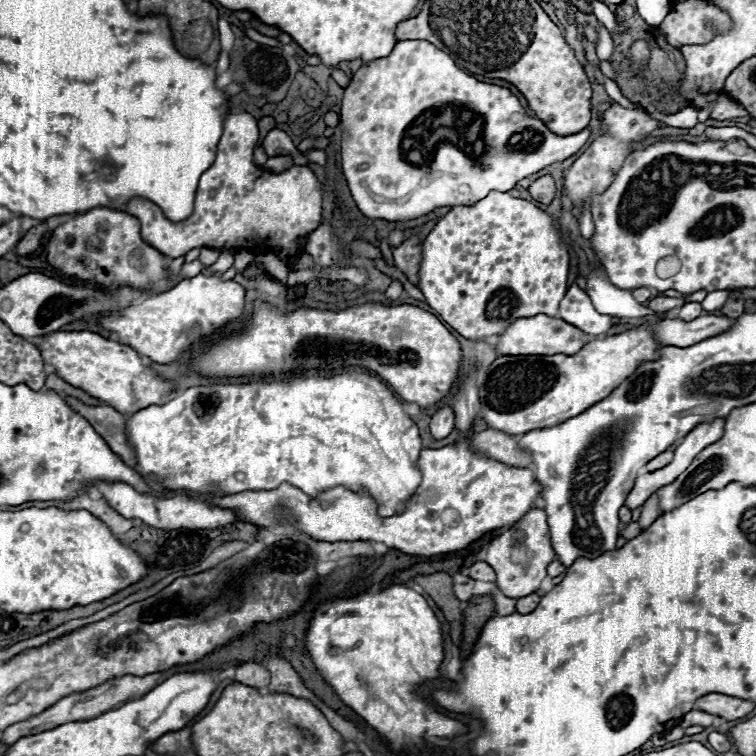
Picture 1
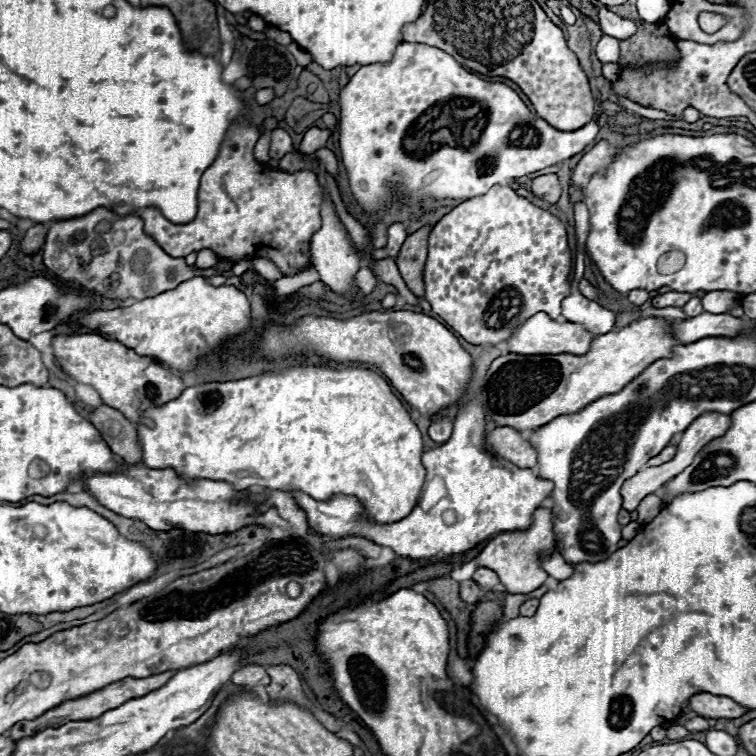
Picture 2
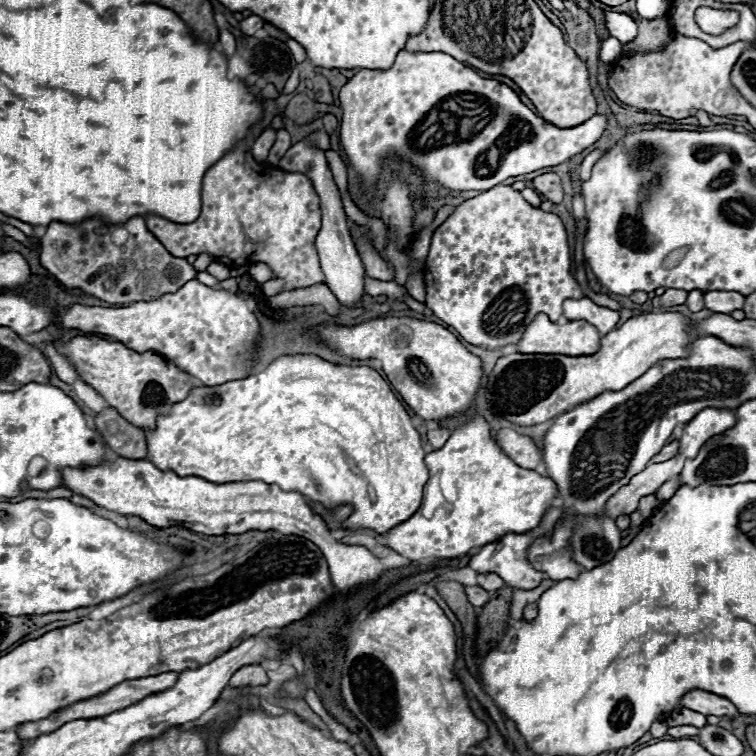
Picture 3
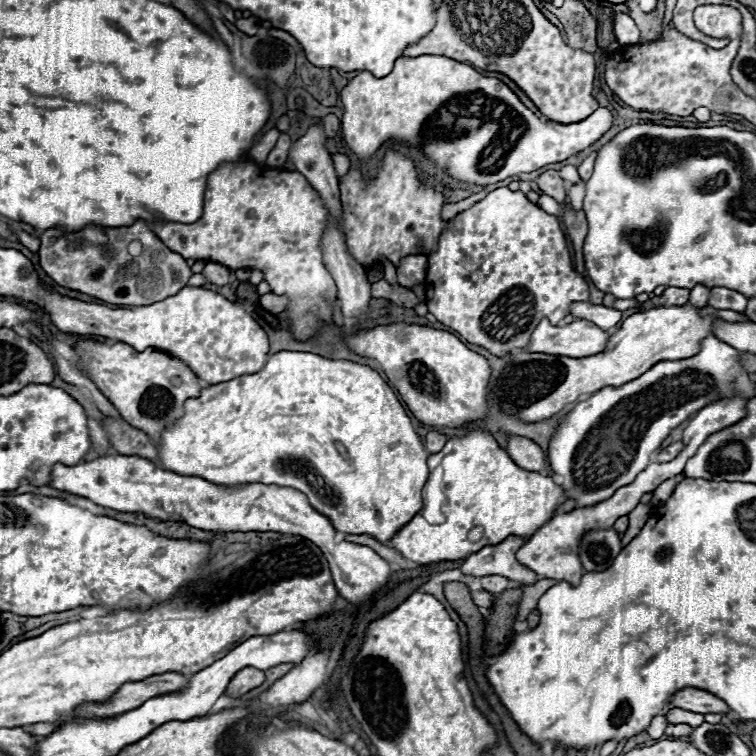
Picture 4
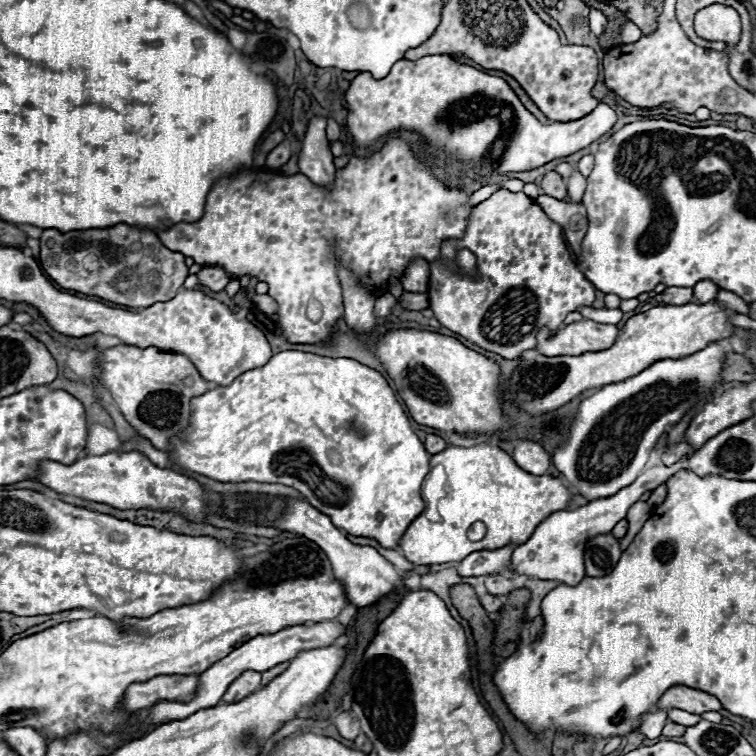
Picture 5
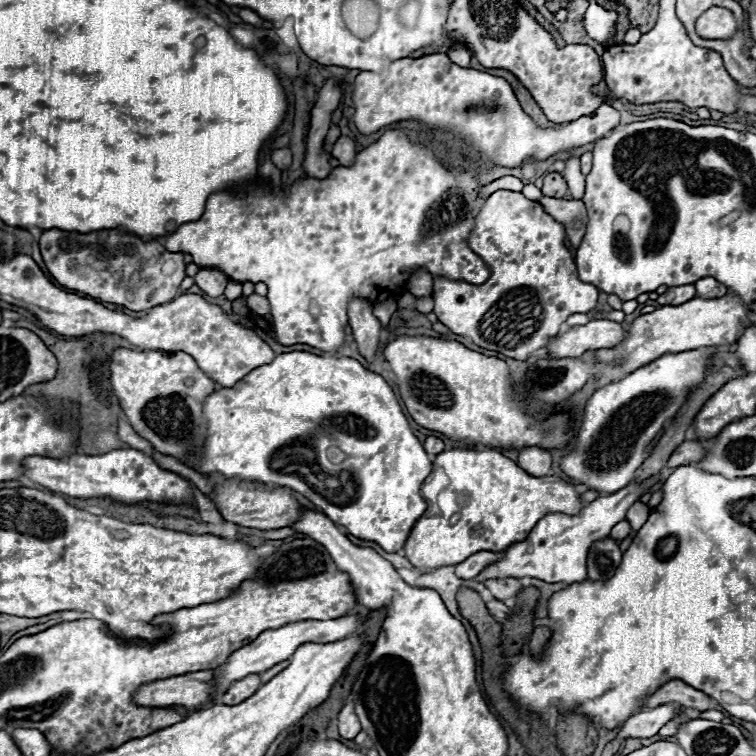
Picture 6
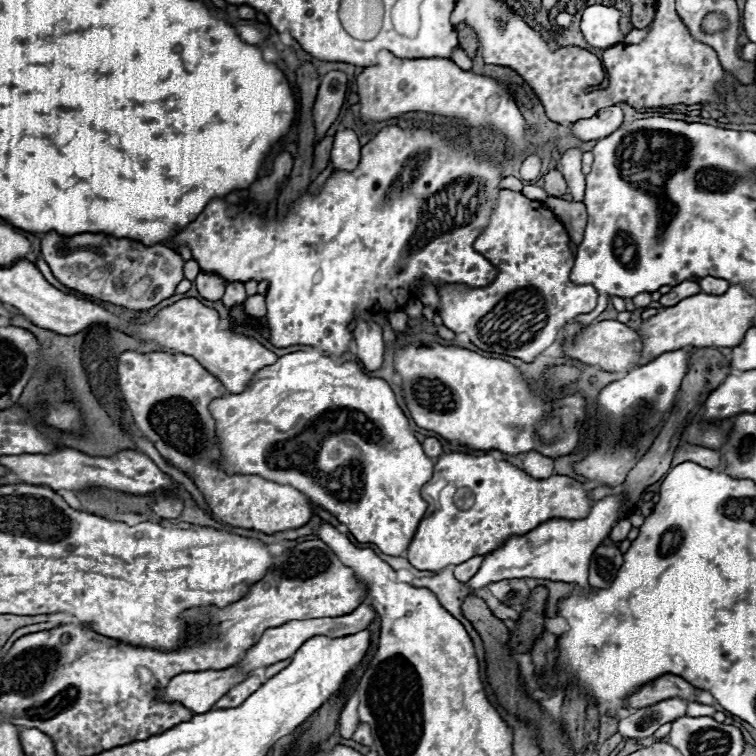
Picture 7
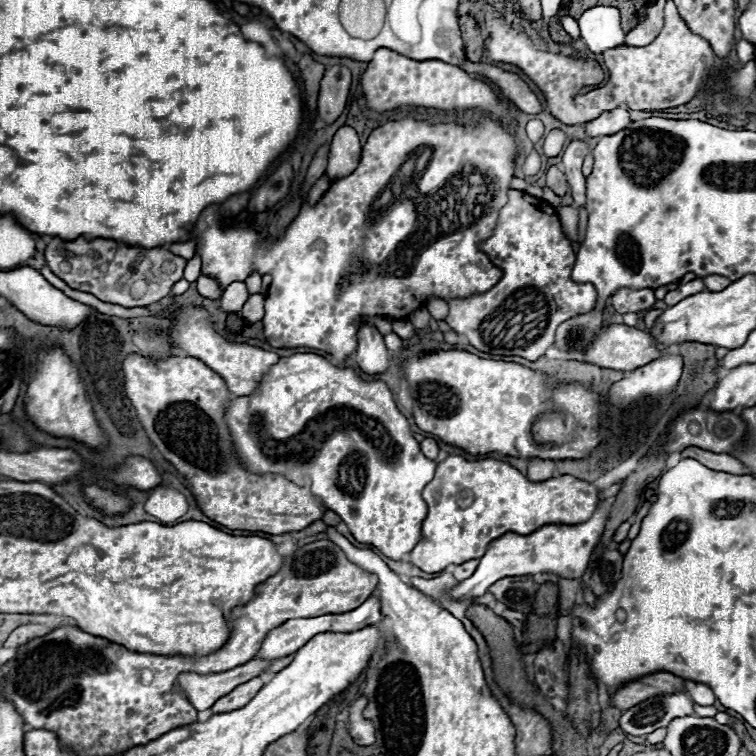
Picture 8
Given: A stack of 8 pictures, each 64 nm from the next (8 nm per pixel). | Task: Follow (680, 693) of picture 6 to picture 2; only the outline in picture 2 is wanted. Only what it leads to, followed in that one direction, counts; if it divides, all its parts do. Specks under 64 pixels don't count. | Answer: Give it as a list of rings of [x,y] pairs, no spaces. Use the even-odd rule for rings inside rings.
[[[706,692],[692,696],[688,708],[706,718],[728,718],[728,720],[740,718],[748,712],[748,708],[740,706],[728,696],[716,696],[716,694],[706,694]]]

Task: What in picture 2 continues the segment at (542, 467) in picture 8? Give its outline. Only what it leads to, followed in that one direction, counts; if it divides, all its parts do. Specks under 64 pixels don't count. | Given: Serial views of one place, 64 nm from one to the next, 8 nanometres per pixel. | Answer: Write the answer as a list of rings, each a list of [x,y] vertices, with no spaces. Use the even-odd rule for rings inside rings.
[[[494,428],[486,434],[486,446],[500,458],[516,464],[518,468],[534,468],[536,466],[536,450],[528,446],[528,442],[520,436],[520,432],[512,428]]]

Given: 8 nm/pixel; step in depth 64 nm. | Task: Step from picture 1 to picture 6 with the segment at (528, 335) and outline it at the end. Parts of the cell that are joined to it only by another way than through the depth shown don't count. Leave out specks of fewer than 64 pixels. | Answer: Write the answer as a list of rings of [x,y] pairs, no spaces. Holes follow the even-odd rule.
[[[590,320],[582,326],[572,326],[564,334],[548,340],[546,350],[558,358],[580,358],[586,350],[600,350],[618,346],[626,330],[618,322],[610,320]]]

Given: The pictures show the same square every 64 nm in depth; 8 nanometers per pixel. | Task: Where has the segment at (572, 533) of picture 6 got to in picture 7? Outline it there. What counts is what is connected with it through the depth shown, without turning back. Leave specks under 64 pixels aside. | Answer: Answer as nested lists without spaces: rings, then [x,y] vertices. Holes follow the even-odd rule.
[[[622,492],[610,494],[594,502],[588,516],[582,520],[550,518],[526,536],[512,536],[502,548],[484,558],[480,570],[468,580],[468,586],[476,590],[488,586],[488,582],[498,582],[500,578],[544,578],[552,582],[576,582],[588,592],[588,562],[592,550],[596,550],[596,546],[608,538],[612,526],[620,520],[620,510],[624,504],[626,496]]]

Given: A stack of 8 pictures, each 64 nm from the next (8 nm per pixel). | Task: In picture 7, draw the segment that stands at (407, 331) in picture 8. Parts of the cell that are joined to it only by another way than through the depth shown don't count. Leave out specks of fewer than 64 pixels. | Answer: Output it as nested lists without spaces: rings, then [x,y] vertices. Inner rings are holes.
[[[402,310],[389,313],[388,319],[393,330],[398,333],[406,332],[409,329],[408,315]]]

